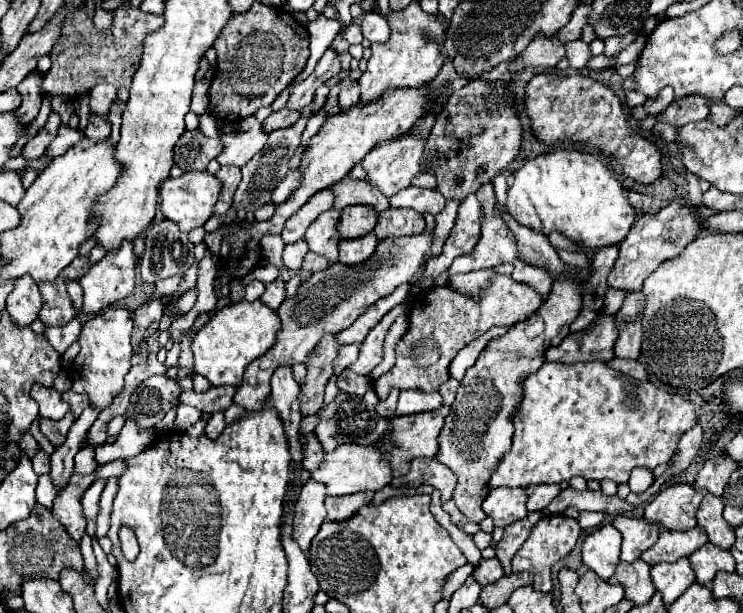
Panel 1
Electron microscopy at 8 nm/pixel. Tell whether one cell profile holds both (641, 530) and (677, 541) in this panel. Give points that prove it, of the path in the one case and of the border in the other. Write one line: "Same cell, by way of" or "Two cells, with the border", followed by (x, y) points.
Two cells, with the border (641, 559), (642, 552), (645, 552), (646, 550), (648, 550), (648, 548), (651, 548), (658, 541), (659, 535), (661, 534), (662, 530)

